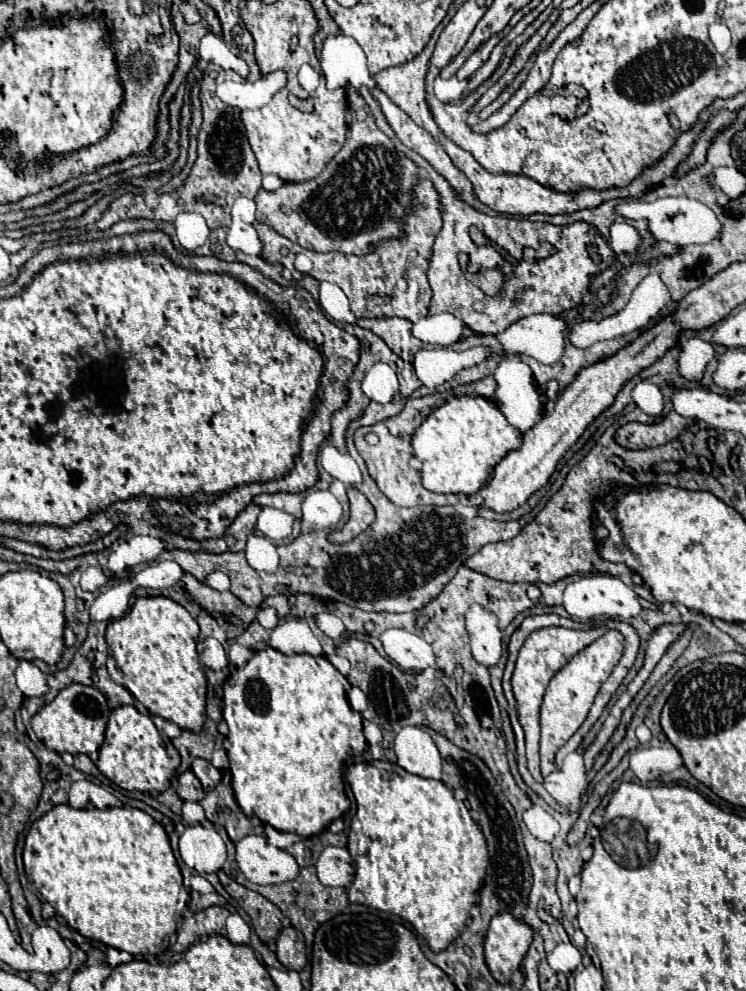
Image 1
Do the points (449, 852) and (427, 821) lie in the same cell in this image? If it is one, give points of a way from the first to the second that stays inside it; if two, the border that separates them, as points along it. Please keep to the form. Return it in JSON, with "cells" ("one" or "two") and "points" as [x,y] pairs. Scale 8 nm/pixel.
{"cells":"one","points":[[442,847],[431,830]]}

